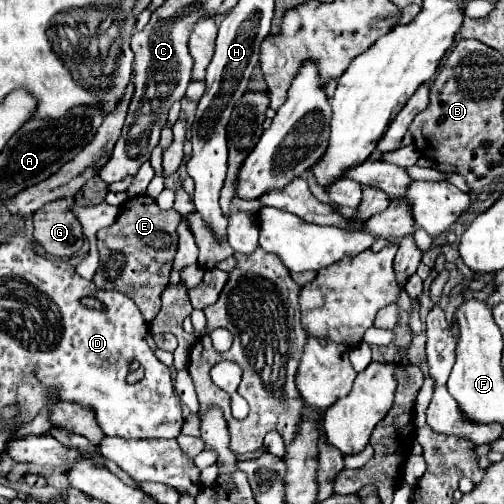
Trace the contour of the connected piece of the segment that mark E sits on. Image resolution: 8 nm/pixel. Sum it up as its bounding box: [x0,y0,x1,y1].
[92,195,180,325]

